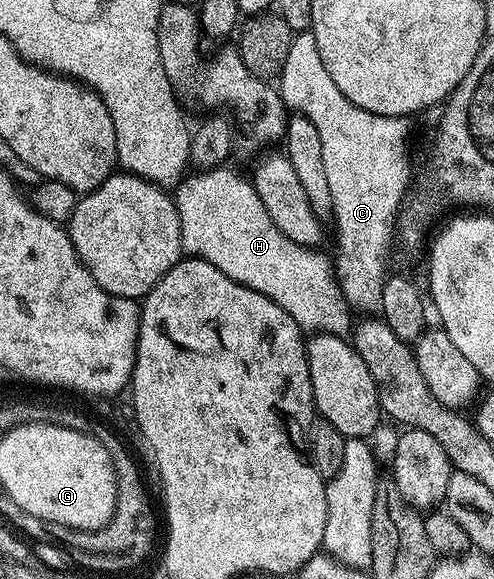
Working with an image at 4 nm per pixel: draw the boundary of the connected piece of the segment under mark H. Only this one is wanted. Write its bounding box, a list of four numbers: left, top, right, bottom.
[174,166,354,336]

